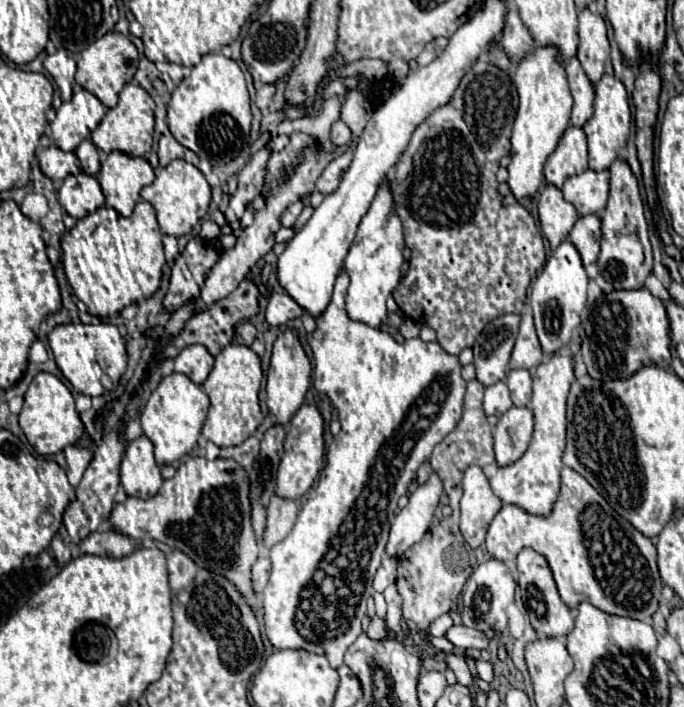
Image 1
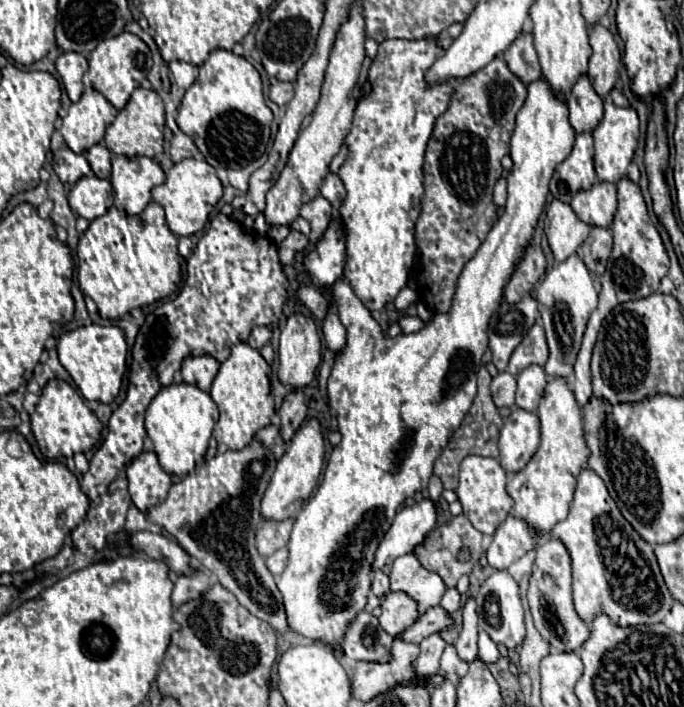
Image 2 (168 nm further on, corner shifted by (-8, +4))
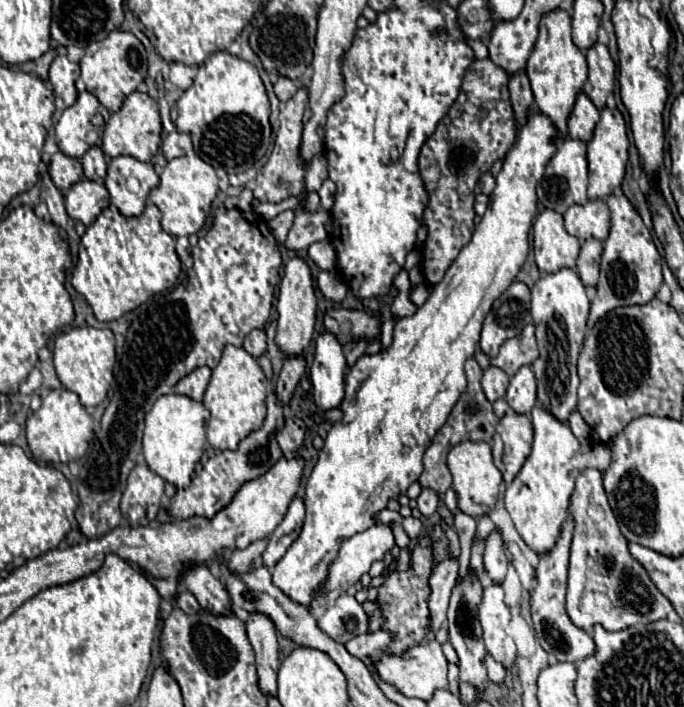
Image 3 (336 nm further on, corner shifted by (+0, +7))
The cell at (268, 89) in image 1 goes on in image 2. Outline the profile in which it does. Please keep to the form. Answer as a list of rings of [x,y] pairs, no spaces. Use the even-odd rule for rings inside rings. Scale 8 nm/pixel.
[[[273,81],[269,99],[277,103],[279,107],[285,107],[293,99],[293,83],[283,83],[283,81]]]

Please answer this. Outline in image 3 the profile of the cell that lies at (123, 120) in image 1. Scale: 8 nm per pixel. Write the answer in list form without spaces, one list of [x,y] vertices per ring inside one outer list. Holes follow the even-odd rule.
[[[133,92],[123,100],[123,106],[119,112],[113,112],[103,134],[103,152],[111,158],[115,156],[133,156],[141,162],[151,162],[151,158],[157,154],[161,144],[161,118],[159,118],[159,106],[149,94]]]

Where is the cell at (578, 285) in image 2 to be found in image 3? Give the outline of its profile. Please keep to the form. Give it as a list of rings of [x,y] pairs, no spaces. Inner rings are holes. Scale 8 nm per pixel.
[[[563,268],[553,274],[543,274],[537,284],[531,290],[531,316],[535,324],[535,336],[539,344],[539,358],[531,364],[531,370],[537,378],[537,402],[541,408],[545,408],[551,416],[555,416],[559,422],[569,422],[569,416],[577,410],[577,386],[579,386],[579,376],[577,376],[577,358],[583,348],[585,340],[585,324],[589,316],[589,298],[585,294],[585,286],[579,280],[579,276],[571,268]]]

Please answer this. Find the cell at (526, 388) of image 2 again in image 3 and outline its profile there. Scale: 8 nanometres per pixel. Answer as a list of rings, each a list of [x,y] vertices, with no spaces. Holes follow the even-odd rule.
[[[529,366],[519,368],[519,372],[511,378],[507,386],[505,400],[517,414],[529,414],[531,408],[537,404],[535,398],[535,376]]]

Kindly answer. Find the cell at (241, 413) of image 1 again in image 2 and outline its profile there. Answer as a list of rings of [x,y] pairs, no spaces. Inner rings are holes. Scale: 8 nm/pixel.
[[[237,343],[231,347],[231,355],[221,363],[209,395],[219,409],[219,421],[215,425],[213,437],[225,449],[243,449],[249,445],[249,441],[253,441],[253,435],[259,429],[267,427],[275,413],[275,403],[269,389],[269,365],[261,353],[247,343]]]

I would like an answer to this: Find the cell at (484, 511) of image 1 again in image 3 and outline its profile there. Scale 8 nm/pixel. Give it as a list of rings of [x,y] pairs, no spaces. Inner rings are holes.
[[[465,440],[465,442],[455,444],[449,452],[447,464],[449,464],[449,470],[453,474],[453,488],[455,488],[457,498],[459,498],[459,508],[473,518],[479,518],[483,514],[491,514],[493,506],[499,498],[499,484],[503,482],[503,476],[497,470],[497,466],[493,464],[489,442]]]

